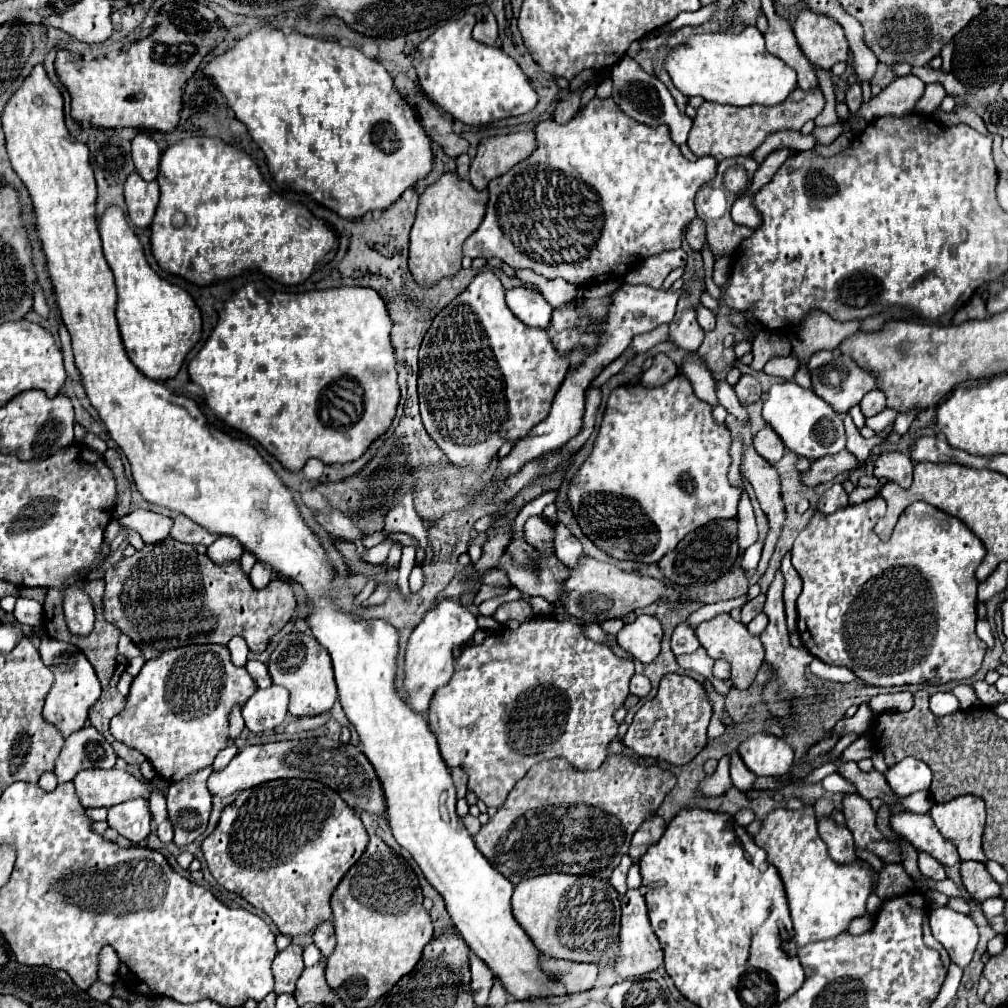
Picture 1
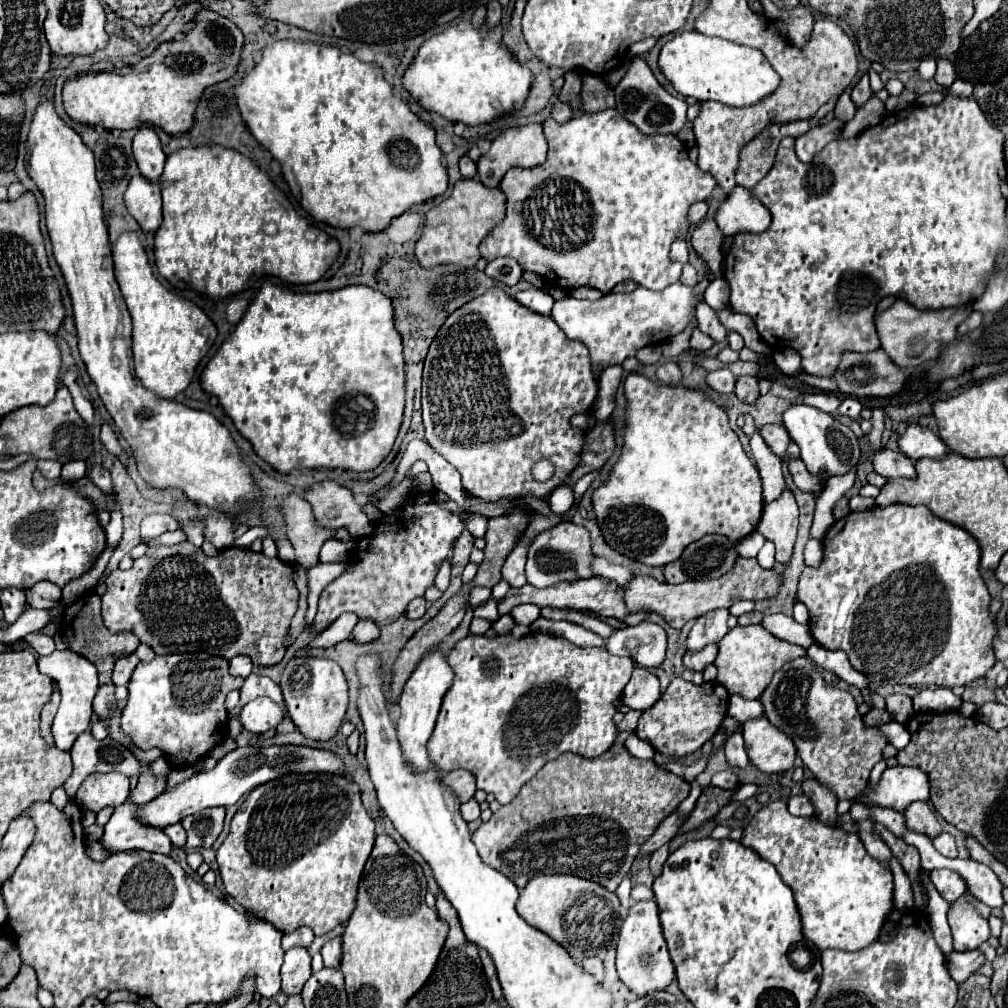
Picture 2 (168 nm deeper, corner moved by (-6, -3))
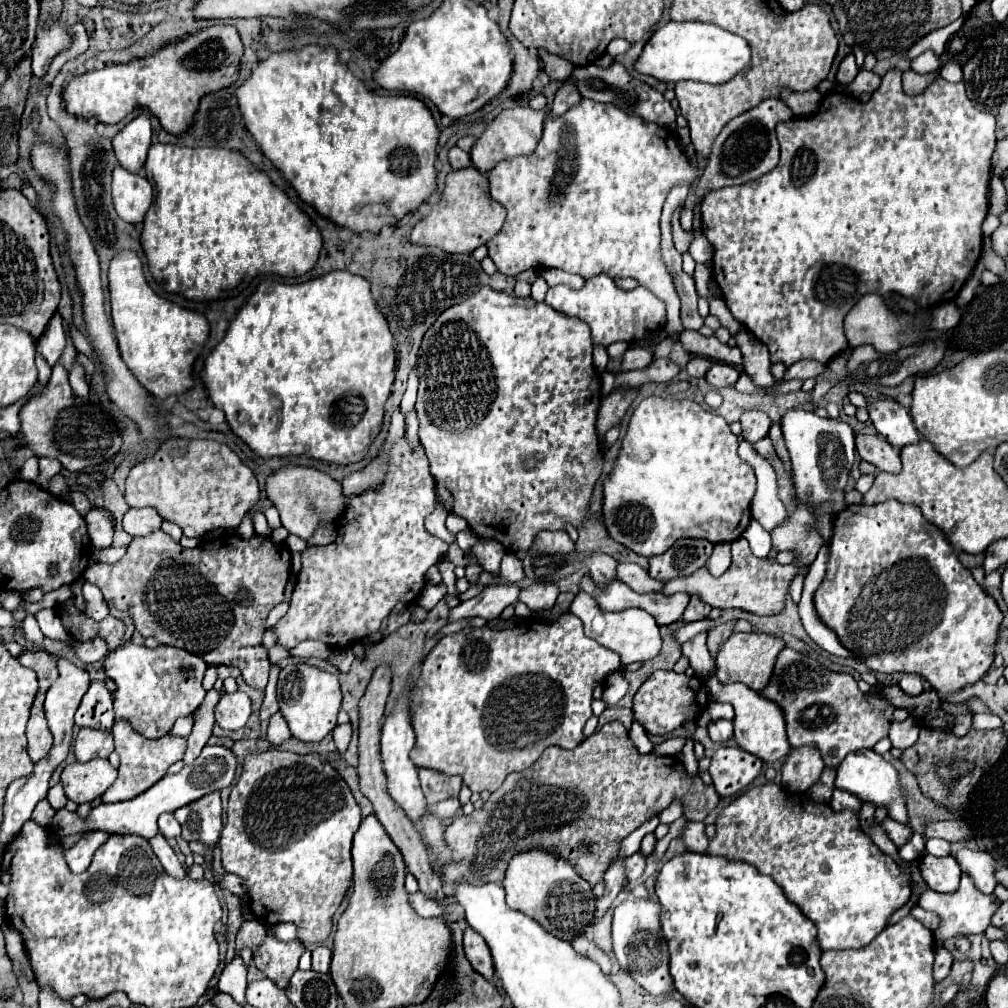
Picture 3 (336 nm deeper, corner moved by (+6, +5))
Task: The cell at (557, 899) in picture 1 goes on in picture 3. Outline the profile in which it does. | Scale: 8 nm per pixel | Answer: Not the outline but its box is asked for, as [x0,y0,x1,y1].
[502,850,596,942]

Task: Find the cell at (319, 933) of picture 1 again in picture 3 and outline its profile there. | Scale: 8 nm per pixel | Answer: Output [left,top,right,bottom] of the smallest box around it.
[312,946,332,974]

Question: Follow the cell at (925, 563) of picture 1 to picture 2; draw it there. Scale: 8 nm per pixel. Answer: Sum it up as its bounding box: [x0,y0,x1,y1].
[798,504,998,688]

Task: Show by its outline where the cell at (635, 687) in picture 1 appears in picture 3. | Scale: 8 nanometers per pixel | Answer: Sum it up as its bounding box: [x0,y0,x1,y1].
[602,672,628,706]

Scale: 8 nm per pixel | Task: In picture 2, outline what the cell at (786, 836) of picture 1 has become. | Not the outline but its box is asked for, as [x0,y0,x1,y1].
[740,800,894,952]

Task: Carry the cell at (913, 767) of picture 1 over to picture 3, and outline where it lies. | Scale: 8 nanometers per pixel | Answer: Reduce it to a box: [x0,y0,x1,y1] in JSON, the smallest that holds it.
[836,750,910,826]

